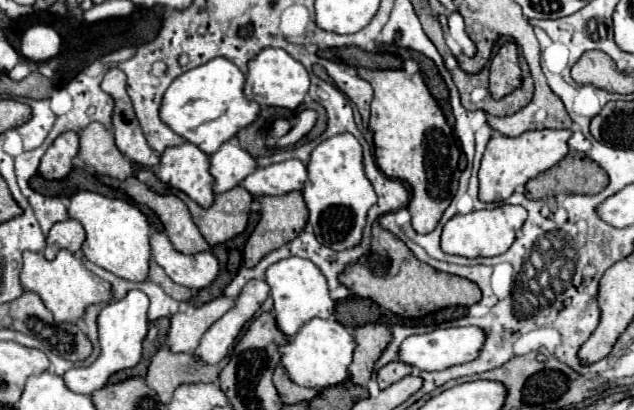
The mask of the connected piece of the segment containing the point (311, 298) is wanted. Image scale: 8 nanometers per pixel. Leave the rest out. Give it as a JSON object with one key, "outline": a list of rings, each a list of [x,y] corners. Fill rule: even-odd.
{"outline":[[[297,256],[279,260],[277,264],[273,264],[273,266],[267,268],[265,282],[271,288],[273,312],[275,312],[277,328],[285,336],[297,334],[297,330],[305,322],[309,322],[311,318],[331,318],[333,316],[335,302],[329,296],[325,276],[321,274],[321,270],[317,270],[317,266],[313,266],[313,262],[309,262],[305,258],[297,258]]]}

